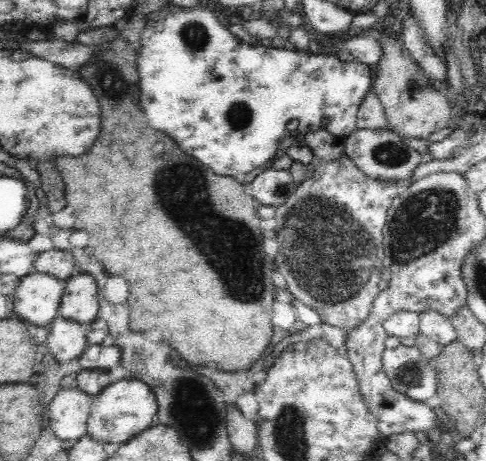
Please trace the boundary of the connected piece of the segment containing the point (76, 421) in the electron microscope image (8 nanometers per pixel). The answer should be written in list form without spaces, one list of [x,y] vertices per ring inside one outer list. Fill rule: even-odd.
[[[62,387],[50,401],[50,427],[62,441],[76,441],[87,434],[91,397],[80,388]]]

